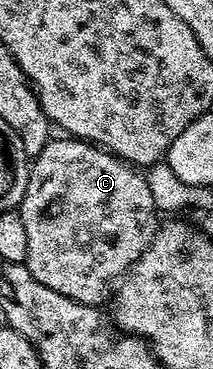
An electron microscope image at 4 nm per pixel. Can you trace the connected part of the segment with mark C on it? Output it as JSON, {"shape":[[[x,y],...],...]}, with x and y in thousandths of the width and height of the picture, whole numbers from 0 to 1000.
{"shape":[[[333,371],[282,374],[300,377],[230,374],[225,390],[146,434],[131,455],[122,523],[85,564],[103,588],[103,610],[122,610],[122,656],[131,664],[131,710],[122,718],[160,751],[160,762],[197,762],[197,772],[216,772],[216,783],[254,783],[254,794],[291,794],[291,805],[329,805],[385,827],[441,832],[484,824],[488,808],[498,808],[493,813],[512,808],[549,759],[596,737],[601,726],[638,715],[657,688],[714,659],[742,612],[742,591],[732,593],[742,569],[728,561],[718,534],[709,534],[704,501],[690,499],[681,477],[624,444],[582,439],[521,409],[502,409],[446,388]]]}

